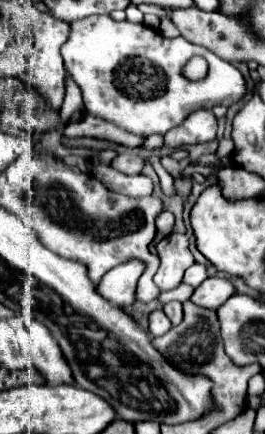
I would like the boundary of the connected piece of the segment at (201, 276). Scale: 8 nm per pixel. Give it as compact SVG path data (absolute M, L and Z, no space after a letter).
M194 263L190 269L186 269L186 273L184 273L184 283L188 283L188 285L192 285L192 287L198 287L204 279L206 279L208 275L206 275L206 267L204 265L198 265L198 263Z

